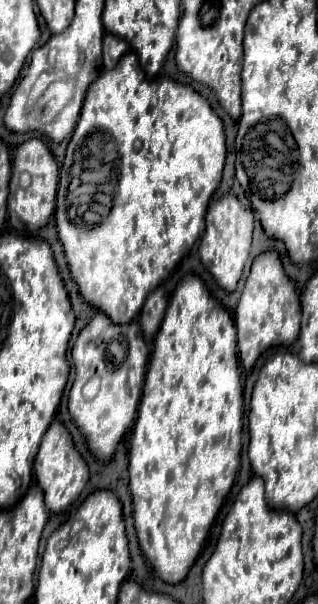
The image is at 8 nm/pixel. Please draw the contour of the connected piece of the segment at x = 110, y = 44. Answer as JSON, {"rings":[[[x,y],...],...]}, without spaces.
{"rings":[[[113,34],[105,36],[105,40],[103,40],[103,64],[105,64],[107,70],[115,68],[119,58],[127,52],[129,52],[129,42],[127,40],[121,40],[119,36],[113,36]]]}

